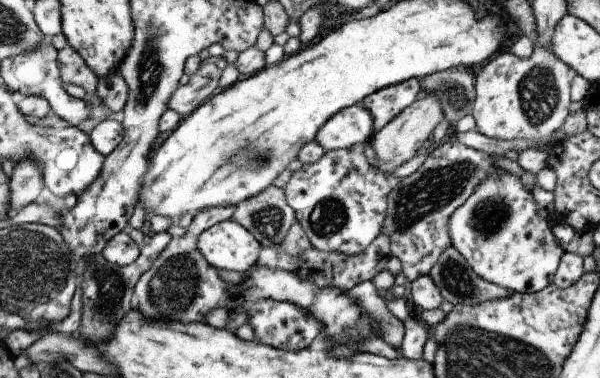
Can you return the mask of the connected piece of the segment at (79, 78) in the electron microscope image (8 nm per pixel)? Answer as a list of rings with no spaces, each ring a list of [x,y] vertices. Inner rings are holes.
[[[70,45],[59,51],[58,64],[60,65],[60,76],[62,83],[82,87],[86,92],[86,101],[95,106],[102,104],[96,95],[96,87],[99,79],[90,71],[82,57],[78,55]]]

